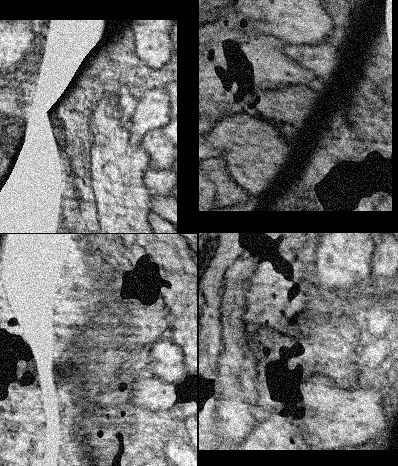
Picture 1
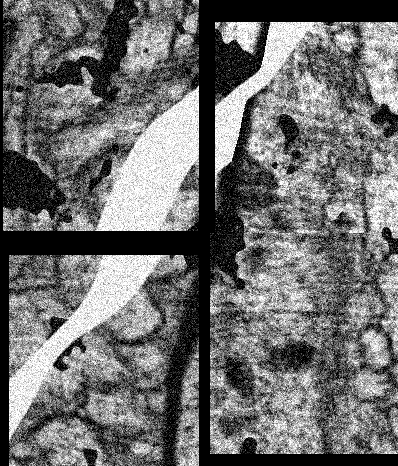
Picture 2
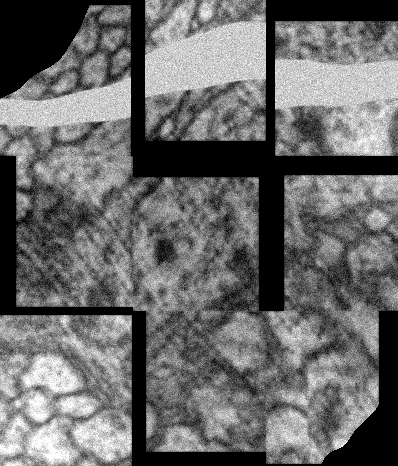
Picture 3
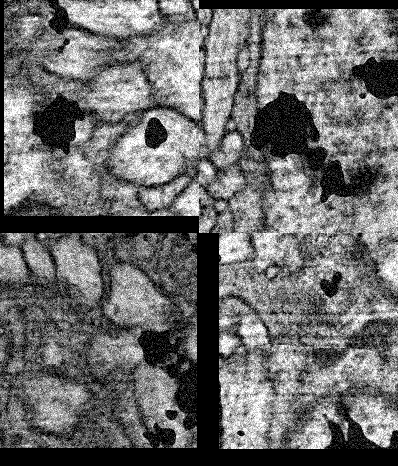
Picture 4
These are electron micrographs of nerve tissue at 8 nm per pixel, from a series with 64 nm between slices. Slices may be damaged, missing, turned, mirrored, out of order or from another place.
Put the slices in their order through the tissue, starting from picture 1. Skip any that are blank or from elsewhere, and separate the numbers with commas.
1, 2, 4, 3

